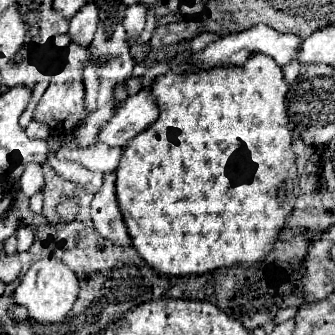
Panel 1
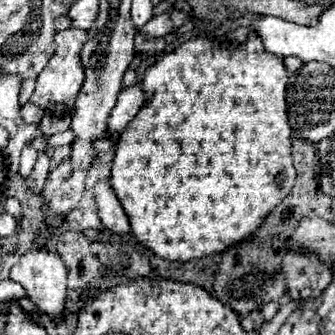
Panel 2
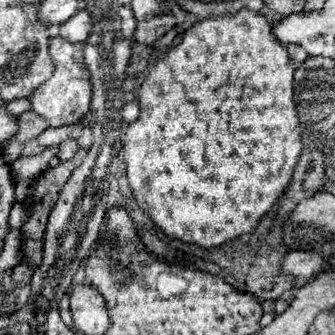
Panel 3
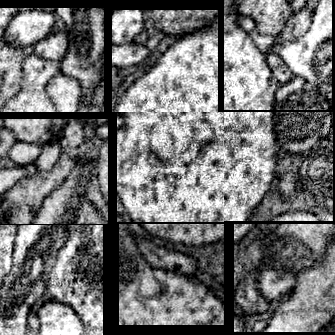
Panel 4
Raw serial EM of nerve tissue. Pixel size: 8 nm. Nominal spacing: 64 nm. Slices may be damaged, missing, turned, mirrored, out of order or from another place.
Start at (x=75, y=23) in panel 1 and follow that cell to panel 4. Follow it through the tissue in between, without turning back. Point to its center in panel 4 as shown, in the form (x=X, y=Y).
(x=55, y=48)

